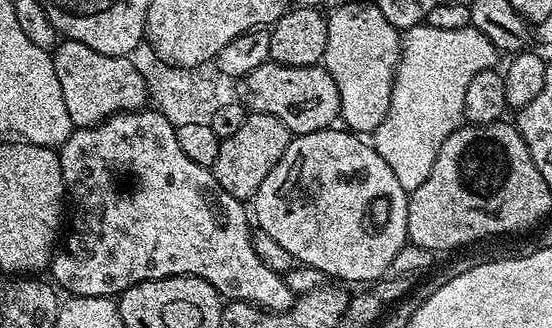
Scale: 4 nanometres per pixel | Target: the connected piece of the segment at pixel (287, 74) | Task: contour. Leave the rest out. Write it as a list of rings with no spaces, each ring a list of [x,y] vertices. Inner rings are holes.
[[[273,61],[259,65],[252,73],[237,80],[237,102],[244,104],[247,112],[268,113],[284,121],[295,136],[333,128],[340,119],[340,93],[336,81],[332,81],[322,65],[293,67]]]

